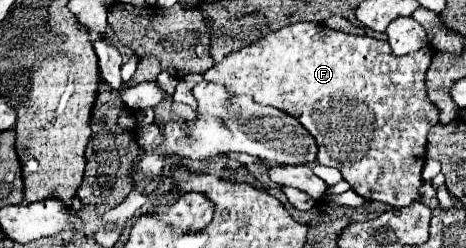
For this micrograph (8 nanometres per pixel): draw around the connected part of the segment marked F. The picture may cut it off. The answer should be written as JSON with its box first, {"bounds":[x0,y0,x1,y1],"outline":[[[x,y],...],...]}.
{"bounds":[204,23,440,207],"outline":[[[294,23],[272,33],[250,47],[226,55],[204,73],[206,81],[224,85],[234,95],[248,95],[260,105],[270,105],[296,117],[318,143],[318,163],[338,167],[344,181],[364,199],[384,201],[392,207],[406,207],[420,197],[422,169],[427,135],[432,118],[440,112],[429,100],[426,72],[432,61],[432,49],[422,47],[408,55],[392,55],[388,41],[348,35],[328,29],[322,23]]]}

